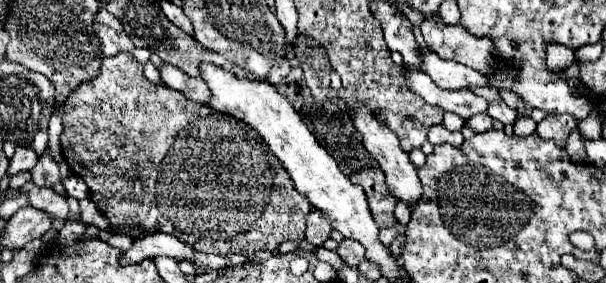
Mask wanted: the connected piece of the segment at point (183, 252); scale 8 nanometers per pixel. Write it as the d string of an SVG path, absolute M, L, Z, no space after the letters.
M156 232L152 236L142 238L142 240L134 240L134 246L120 256L120 262L124 266L126 264L140 264L142 260L156 258L156 256L170 256L170 258L176 258L178 262L182 262L182 260L192 258L194 254L196 254L196 250L192 246L188 246L186 242L178 240L176 236Z

